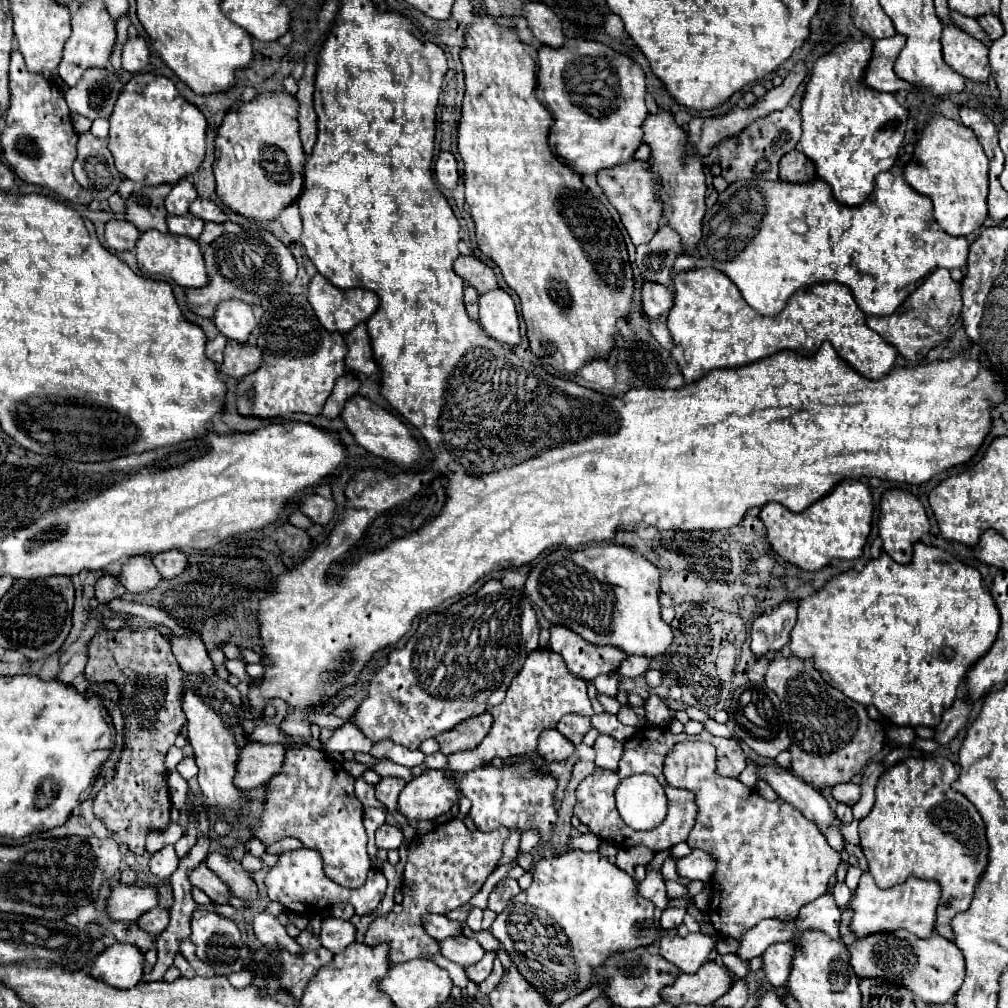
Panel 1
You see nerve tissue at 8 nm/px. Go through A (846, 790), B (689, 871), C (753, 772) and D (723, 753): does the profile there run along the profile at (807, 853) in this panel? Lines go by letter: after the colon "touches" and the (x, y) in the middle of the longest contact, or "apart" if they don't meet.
A: apart
B: touches (712, 858)
C: touches (745, 784)
D: touches (714, 759)

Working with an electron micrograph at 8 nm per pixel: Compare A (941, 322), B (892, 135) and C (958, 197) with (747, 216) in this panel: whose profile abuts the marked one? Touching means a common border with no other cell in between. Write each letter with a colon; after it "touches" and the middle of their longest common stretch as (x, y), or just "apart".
A: touches (931, 272)
B: touches (853, 204)
C: touches (932, 207)

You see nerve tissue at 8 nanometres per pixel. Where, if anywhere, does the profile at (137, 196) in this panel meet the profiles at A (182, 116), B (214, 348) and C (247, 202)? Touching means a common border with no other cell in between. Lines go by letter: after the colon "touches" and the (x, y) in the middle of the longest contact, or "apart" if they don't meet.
A: touches (155, 185)
B: apart
C: apart

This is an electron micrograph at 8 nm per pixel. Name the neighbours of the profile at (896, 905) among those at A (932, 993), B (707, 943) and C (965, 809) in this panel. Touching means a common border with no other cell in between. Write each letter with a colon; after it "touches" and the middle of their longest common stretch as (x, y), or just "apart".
A: touches (895, 930)
B: apart
C: touches (907, 879)

